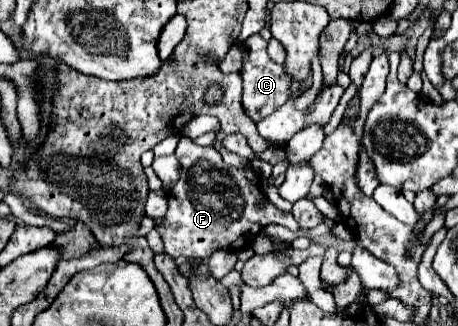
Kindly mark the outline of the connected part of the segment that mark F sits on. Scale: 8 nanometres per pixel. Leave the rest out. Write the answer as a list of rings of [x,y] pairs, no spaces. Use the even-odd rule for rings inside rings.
[[[180,137],[174,155],[182,165],[182,175],[168,193],[164,225],[158,225],[168,255],[190,259],[210,257],[214,249],[244,249],[268,223],[280,223],[292,231],[300,229],[292,213],[284,213],[272,203],[266,203],[266,209],[256,209],[256,203],[264,197],[260,177],[252,169],[226,165],[214,147],[196,145],[190,137]]]

